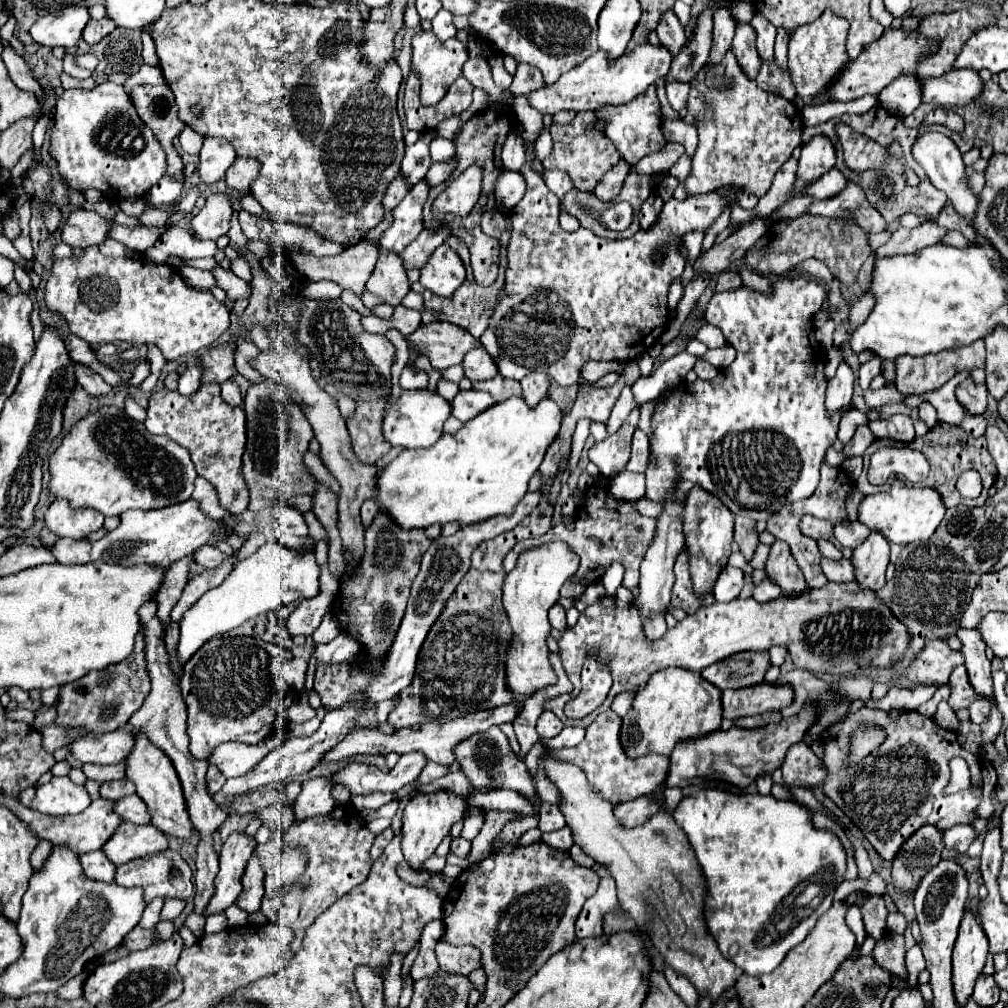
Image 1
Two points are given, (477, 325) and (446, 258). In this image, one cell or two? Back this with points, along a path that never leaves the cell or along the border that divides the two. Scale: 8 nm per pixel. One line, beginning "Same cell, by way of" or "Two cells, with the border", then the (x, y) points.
Two cells, with the border (431, 291), (435, 293), (437, 298), (450, 299), (459, 289), (459, 286), (462, 286), (466, 278), (466, 270), (462, 260), (450, 246), (445, 244)

